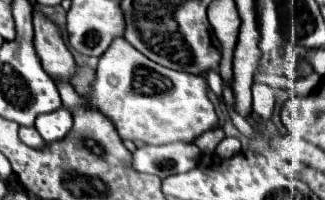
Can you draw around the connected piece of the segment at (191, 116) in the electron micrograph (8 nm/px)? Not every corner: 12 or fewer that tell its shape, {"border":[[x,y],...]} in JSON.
{"border":[[116,38],[90,98],[122,140],[194,142],[218,124],[202,76]]}

